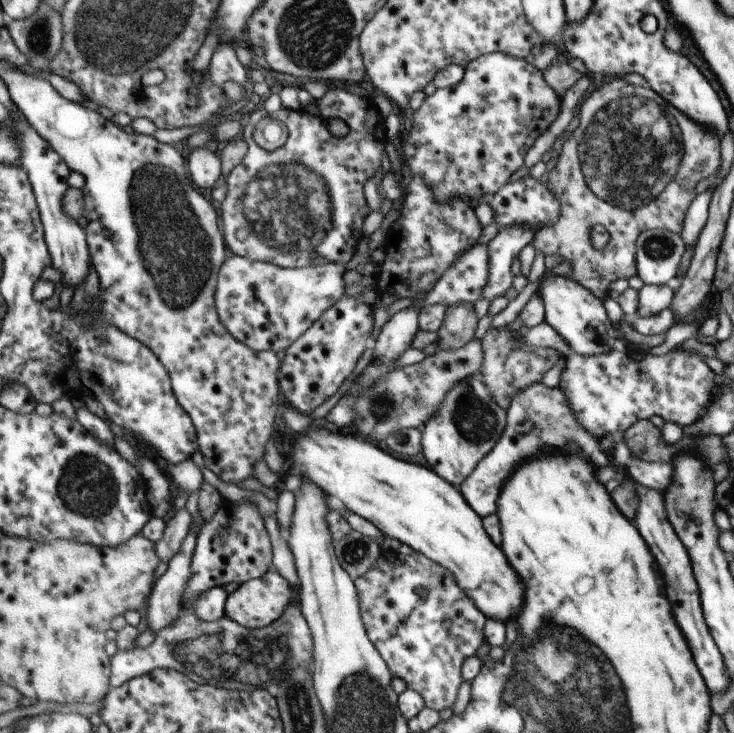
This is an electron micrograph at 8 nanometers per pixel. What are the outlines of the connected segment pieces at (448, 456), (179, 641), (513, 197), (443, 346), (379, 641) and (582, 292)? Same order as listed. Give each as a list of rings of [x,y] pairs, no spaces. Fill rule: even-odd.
[[[477,372],[459,380],[459,384],[449,390],[439,410],[421,428],[421,452],[435,474],[459,488],[471,476],[475,466],[495,448],[505,426],[507,410],[491,398],[481,380],[481,372]]]
[[[197,450],[191,460],[201,468],[203,472],[203,482],[211,484],[217,488],[223,504],[237,504],[241,500],[245,502],[255,502],[263,522],[265,522],[265,528],[267,528],[267,534],[271,538],[271,548],[273,548],[273,566],[277,568],[277,572],[289,582],[291,590],[293,590],[293,598],[291,602],[287,604],[287,608],[283,610],[283,614],[279,616],[279,624],[277,620],[271,622],[269,626],[265,628],[259,628],[259,630],[247,630],[243,628],[239,622],[223,616],[223,620],[217,620],[217,622],[205,622],[199,614],[195,612],[183,612],[179,620],[175,620],[171,626],[163,628],[161,632],[157,632],[157,638],[155,642],[149,646],[149,648],[137,648],[137,650],[131,650],[131,652],[121,652],[117,656],[113,656],[113,674],[111,674],[111,688],[121,688],[123,684],[135,680],[135,678],[141,678],[153,670],[177,670],[177,672],[183,672],[187,674],[191,680],[199,682],[199,684],[207,684],[207,686],[217,686],[217,688],[237,688],[237,684],[241,682],[239,680],[239,670],[245,668],[245,662],[239,660],[239,634],[241,636],[255,636],[255,638],[271,638],[271,640],[277,640],[277,634],[279,634],[279,642],[285,644],[287,648],[287,656],[289,658],[295,658],[295,666],[297,664],[305,664],[305,662],[311,662],[313,658],[313,640],[311,640],[311,630],[301,614],[301,608],[299,608],[299,578],[297,578],[297,570],[295,570],[295,560],[293,560],[293,552],[289,550],[287,546],[287,536],[281,532],[279,524],[277,524],[277,502],[269,500],[265,494],[259,494],[259,492],[253,492],[253,490],[241,490],[233,484],[227,484],[227,482],[221,482],[221,478],[217,474],[213,474],[207,466],[205,466],[205,458],[201,454],[201,450]]]
[[[525,176],[521,180],[515,180],[513,184],[505,184],[495,192],[487,204],[491,208],[491,218],[499,222],[499,226],[509,226],[509,224],[527,224],[535,232],[539,228],[545,228],[553,224],[559,216],[559,202],[553,196],[553,192],[545,186],[541,186],[537,180]]]
[[[455,304],[447,308],[443,326],[437,330],[437,350],[455,350],[469,344],[475,338],[477,316],[473,304]]]
[[[415,552],[411,556],[395,554],[395,558],[397,560],[391,568],[387,554],[381,554],[381,558],[369,568],[367,574],[353,580],[357,588],[357,598],[359,598],[361,620],[363,620],[367,638],[381,654],[387,668],[405,682],[407,690],[419,692],[427,708],[441,712],[445,708],[451,708],[455,702],[457,688],[463,682],[461,668],[465,660],[475,656],[475,650],[481,644],[485,644],[483,628],[485,628],[487,616],[483,616],[483,612],[479,612],[475,602],[457,586],[455,576],[443,566],[439,566],[437,562],[433,562],[431,558]]]
[[[543,276],[537,288],[537,294],[543,300],[545,308],[545,324],[553,326],[565,342],[569,342],[571,352],[577,352],[581,356],[597,356],[605,354],[609,350],[625,350],[625,344],[615,338],[617,330],[613,328],[611,320],[607,318],[607,312],[603,308],[603,302],[589,290],[575,284],[571,278],[565,276]]]

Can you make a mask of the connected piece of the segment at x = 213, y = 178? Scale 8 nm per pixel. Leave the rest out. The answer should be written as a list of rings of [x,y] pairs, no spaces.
[[[197,148],[189,152],[189,164],[191,164],[191,178],[197,184],[197,188],[201,188],[201,192],[209,194],[225,180],[221,152]]]

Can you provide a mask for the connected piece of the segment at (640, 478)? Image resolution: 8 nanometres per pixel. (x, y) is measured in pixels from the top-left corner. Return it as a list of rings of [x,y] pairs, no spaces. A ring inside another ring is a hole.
[[[631,456],[625,466],[625,474],[639,486],[645,486],[647,490],[655,490],[655,492],[663,494],[667,490],[667,486],[671,484],[673,466],[671,466],[671,462],[669,464],[651,464],[651,462],[643,462],[643,460]]]

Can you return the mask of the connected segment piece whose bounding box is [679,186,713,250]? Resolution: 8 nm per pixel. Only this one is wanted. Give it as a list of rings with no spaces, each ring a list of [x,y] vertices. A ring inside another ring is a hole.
[[[711,186],[707,192],[699,194],[699,196],[693,200],[693,204],[689,206],[687,216],[685,216],[685,220],[683,220],[683,232],[681,232],[679,236],[683,238],[685,246],[691,248],[691,250],[695,248],[695,244],[697,244],[697,240],[699,240],[699,234],[701,234],[703,226],[707,224],[711,196],[713,196],[713,186]]]

